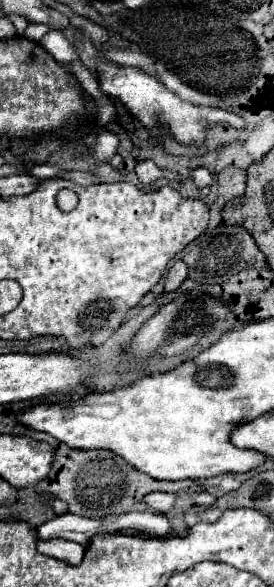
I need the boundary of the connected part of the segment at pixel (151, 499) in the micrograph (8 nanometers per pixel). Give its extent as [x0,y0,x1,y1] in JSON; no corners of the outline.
[144,493,176,513]

